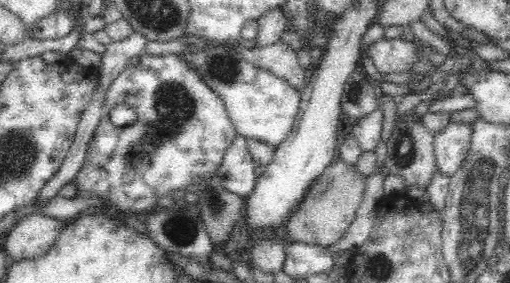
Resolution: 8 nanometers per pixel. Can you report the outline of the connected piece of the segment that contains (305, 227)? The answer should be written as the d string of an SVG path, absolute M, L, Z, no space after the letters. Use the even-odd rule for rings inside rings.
M338 159L309 186L303 201L297 204L285 225L290 240L311 245L329 246L341 240L353 224L359 205L365 198L367 176L360 174L354 164Z

